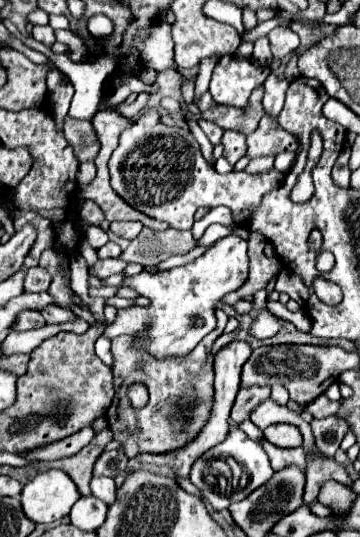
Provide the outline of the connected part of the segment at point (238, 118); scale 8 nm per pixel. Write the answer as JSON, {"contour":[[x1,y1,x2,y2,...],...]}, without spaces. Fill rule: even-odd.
{"contour":[[257,88,255,96,251,98,249,108,229,108,229,106,213,106,205,112,201,112,199,118,211,120,215,124,219,124,223,130,235,130,235,132,243,132,243,134,251,134,261,116,263,116,263,106,261,106,261,98,263,98,263,88]]}

